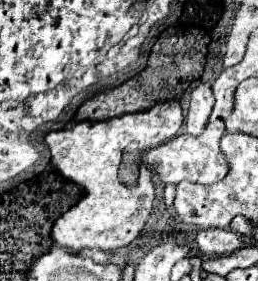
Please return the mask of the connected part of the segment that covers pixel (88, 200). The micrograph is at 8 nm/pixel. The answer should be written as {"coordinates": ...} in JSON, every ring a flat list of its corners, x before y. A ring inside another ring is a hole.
{"coordinates":[[177,101,157,103,155,107,131,115,121,115,107,121,81,121,69,129,51,131,45,135,45,145,51,151,51,165,59,169,63,177,83,187,83,197,67,211,51,229,55,245,69,247,73,251,101,249,115,251,135,241,145,227,153,209,153,183,137,181,135,187,125,187,117,179,117,169,125,149,137,149,139,153,149,151,177,135,181,129,183,115]]}

